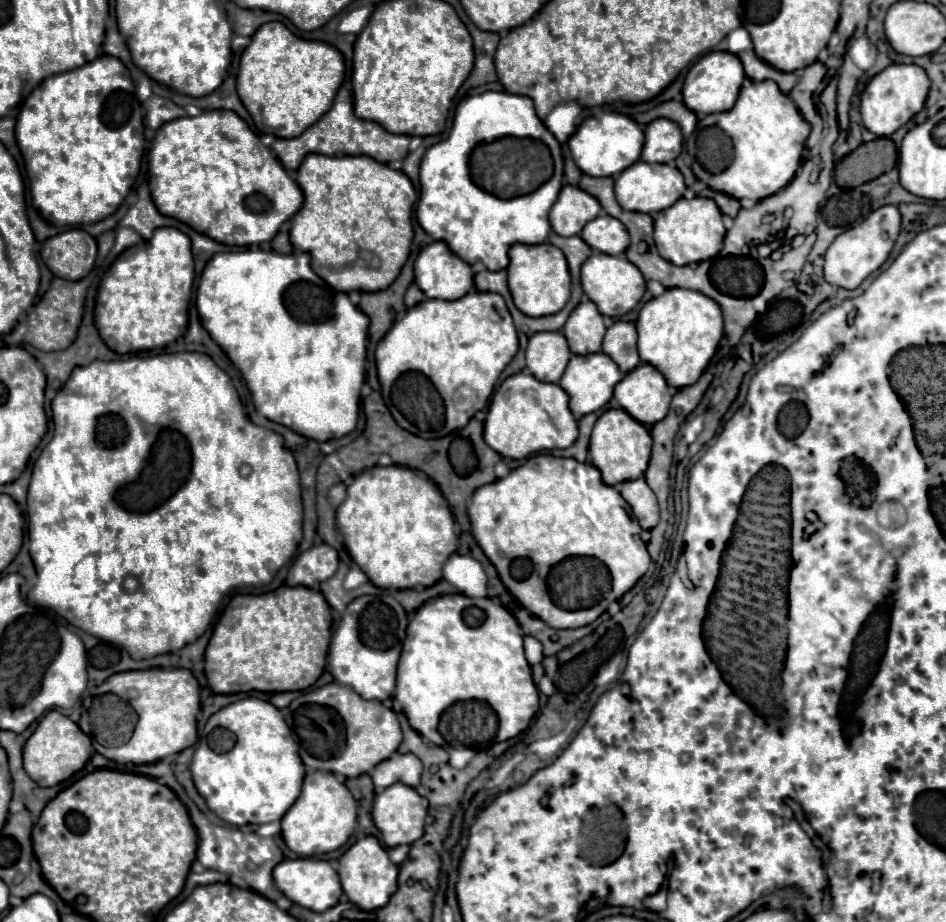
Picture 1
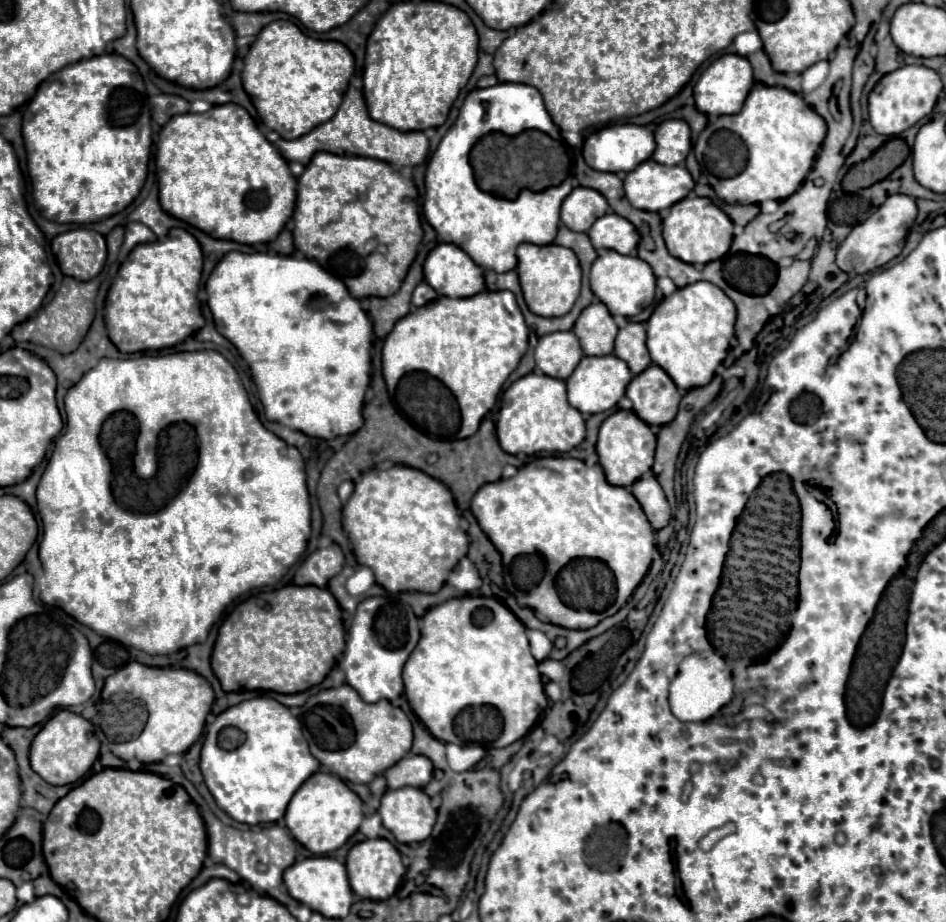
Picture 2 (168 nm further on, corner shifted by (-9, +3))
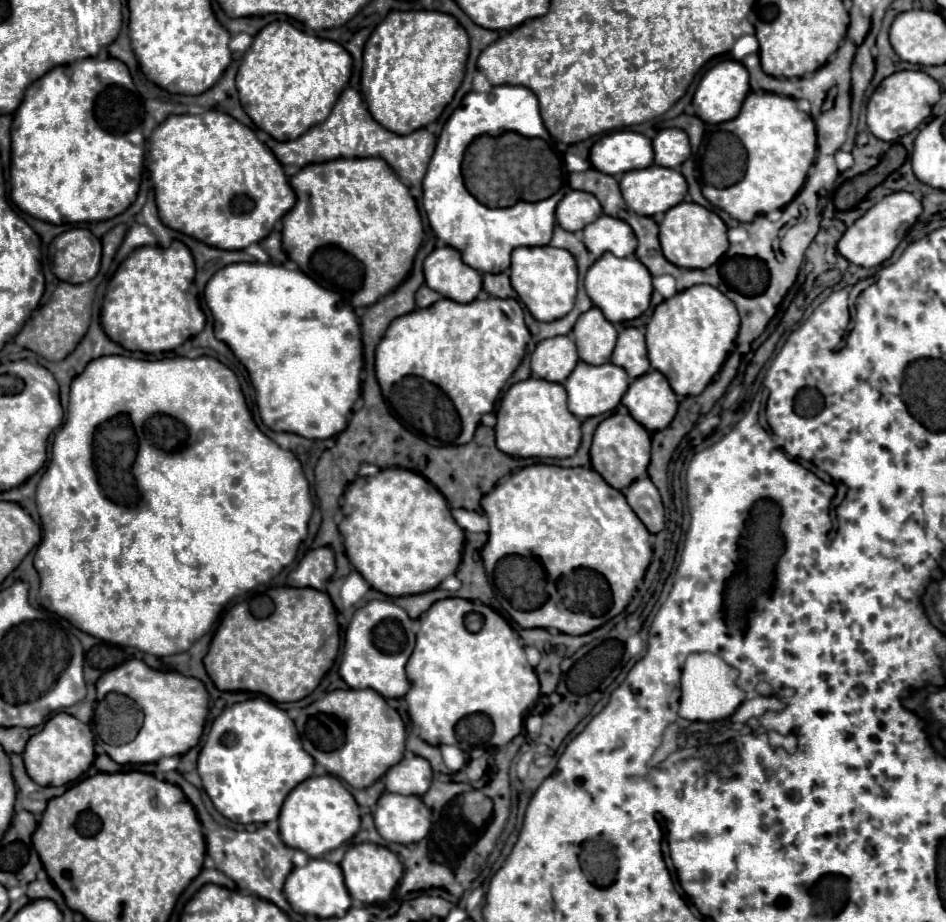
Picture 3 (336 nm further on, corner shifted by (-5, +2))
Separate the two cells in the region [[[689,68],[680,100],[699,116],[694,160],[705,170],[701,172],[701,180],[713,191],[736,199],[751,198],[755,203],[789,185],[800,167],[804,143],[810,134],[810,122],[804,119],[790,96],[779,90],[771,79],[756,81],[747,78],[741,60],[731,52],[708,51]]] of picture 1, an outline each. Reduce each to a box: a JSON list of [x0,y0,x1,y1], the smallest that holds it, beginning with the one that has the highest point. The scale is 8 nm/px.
[[680,50,746,116],[694,79,810,203]]

